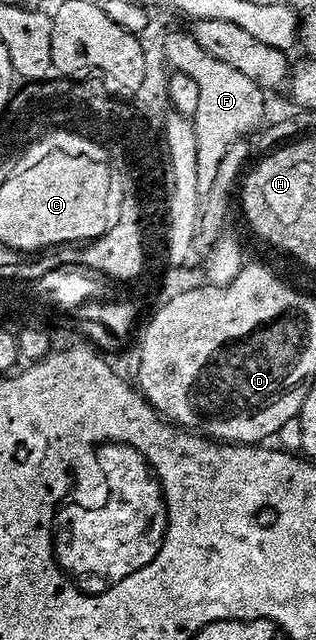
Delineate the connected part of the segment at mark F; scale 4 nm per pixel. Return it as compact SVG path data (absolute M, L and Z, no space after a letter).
M190 31L175 32L163 44L163 52L174 71L189 74L193 82L201 90L201 102L197 102L197 110L193 117L196 132L197 150L197 182L200 189L205 190L213 182L217 166L221 158L233 142L244 139L259 124L263 116L264 89L255 82L231 69L222 62L214 60L191 37Z

